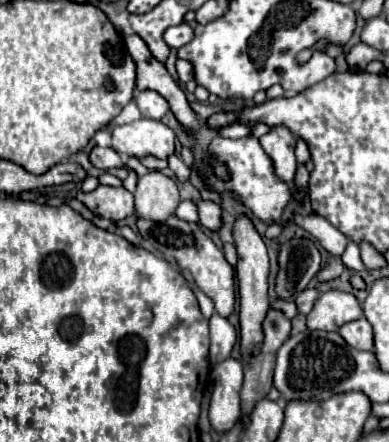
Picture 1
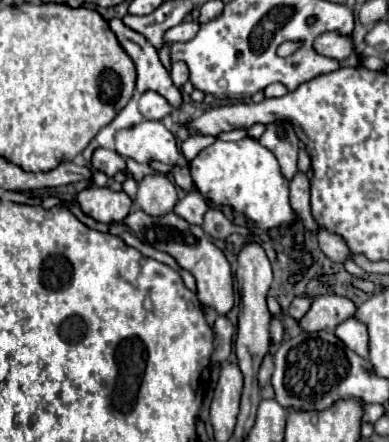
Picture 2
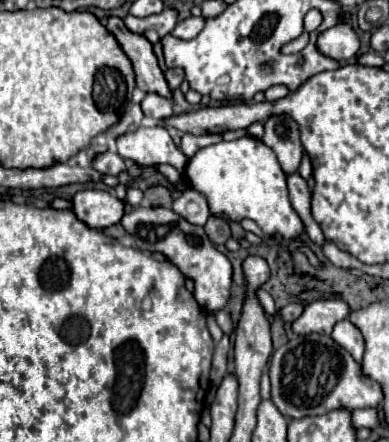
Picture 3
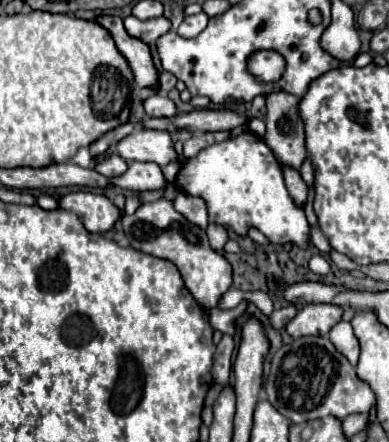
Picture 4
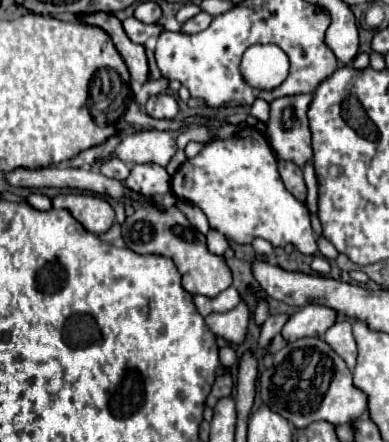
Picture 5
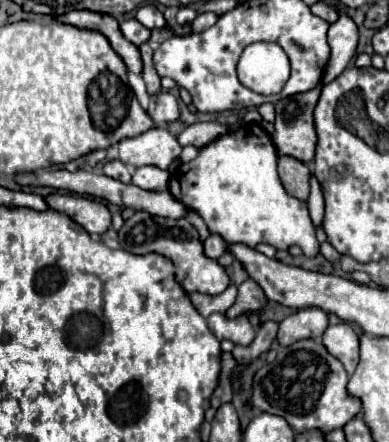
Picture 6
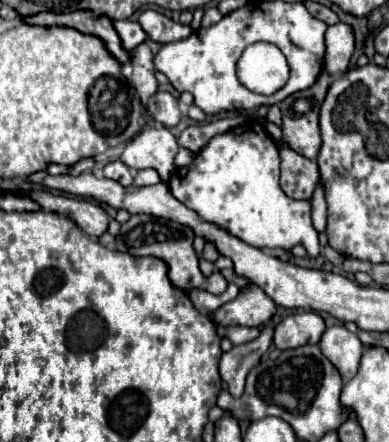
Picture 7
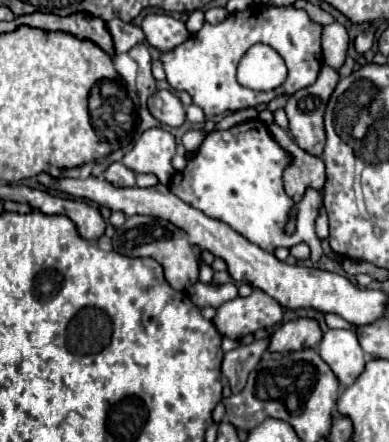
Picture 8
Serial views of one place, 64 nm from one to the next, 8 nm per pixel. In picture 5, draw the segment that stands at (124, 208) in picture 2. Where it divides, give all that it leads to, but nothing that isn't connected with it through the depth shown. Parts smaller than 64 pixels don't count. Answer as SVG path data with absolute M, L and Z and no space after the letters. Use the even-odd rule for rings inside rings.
M60 194L52 200L54 208L66 208L92 234L104 234L114 224L114 208L108 200L94 194Z

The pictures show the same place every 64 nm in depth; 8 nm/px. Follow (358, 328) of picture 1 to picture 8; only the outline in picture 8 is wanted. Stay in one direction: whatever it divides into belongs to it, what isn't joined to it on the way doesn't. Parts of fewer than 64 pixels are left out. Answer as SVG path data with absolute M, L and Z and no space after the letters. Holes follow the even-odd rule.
M326 330L318 344L318 352L342 386L350 386L362 374L366 364L356 332L352 330Z

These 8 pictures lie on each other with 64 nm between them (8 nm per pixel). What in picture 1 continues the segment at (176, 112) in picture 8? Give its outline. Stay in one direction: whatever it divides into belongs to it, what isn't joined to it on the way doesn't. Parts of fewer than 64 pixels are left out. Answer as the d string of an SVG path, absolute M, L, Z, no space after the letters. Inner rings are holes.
M154 90L140 92L140 96L136 98L136 104L138 104L142 116L144 118L152 118L152 120L160 120L170 110L168 102Z

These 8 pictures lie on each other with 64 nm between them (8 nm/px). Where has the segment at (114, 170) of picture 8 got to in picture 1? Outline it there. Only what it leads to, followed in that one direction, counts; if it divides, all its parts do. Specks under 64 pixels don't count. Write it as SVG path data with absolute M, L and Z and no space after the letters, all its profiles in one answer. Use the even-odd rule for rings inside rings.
M94 146L90 152L90 162L100 168L100 170L110 170L110 168L120 168L122 160L114 148L100 148Z

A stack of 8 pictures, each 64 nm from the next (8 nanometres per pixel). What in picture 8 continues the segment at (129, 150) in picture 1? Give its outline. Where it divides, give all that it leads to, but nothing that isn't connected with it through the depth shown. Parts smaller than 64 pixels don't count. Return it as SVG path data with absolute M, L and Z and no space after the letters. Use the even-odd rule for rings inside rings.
M150 128L146 130L134 148L124 154L122 164L134 170L136 174L156 174L160 184L168 184L174 168L172 156L176 154L176 138L164 128Z

